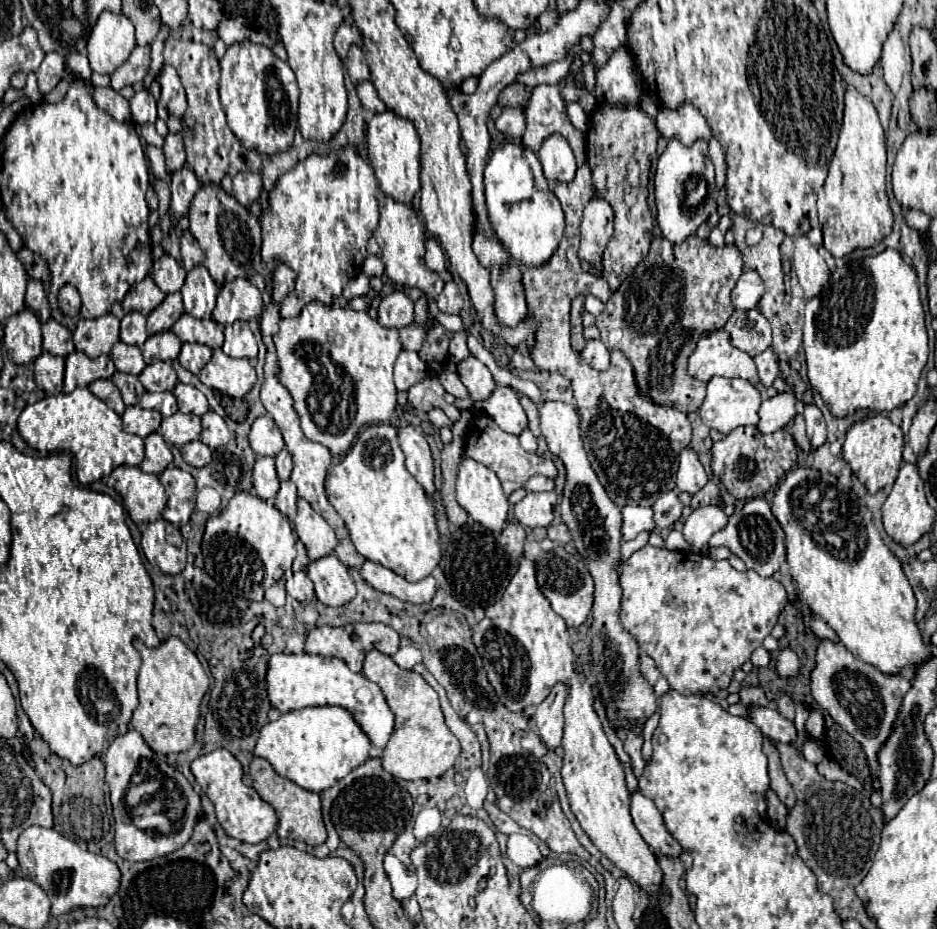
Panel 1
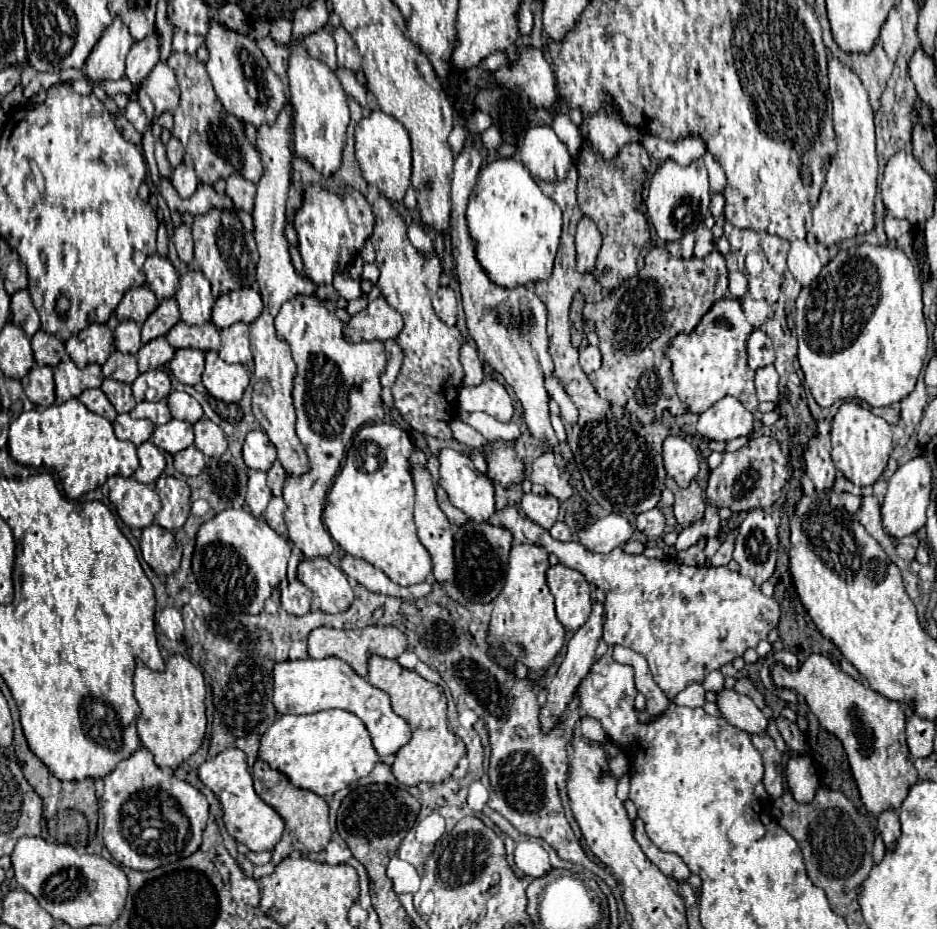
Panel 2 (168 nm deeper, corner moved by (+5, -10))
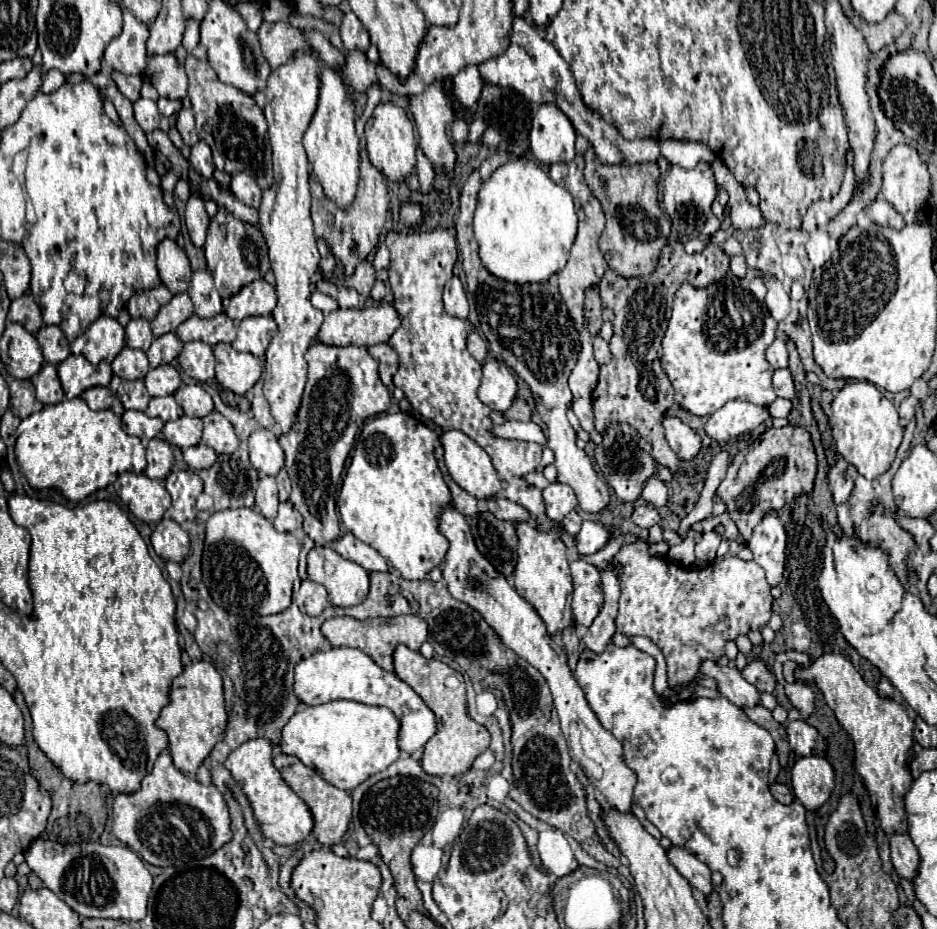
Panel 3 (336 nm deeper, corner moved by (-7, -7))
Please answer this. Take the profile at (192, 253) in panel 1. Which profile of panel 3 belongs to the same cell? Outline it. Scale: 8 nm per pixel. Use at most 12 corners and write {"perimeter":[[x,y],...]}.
{"perimeter":[[192,194],[184,220],[196,248],[204,246],[210,216],[204,200]]}

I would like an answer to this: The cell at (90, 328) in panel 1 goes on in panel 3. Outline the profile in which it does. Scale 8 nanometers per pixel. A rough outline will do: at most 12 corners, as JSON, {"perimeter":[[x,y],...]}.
{"perimeter":[[110,316],[70,343],[94,366],[124,348],[124,328]]}

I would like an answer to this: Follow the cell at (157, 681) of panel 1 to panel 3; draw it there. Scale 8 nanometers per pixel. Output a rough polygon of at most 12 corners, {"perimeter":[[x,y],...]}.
{"perimeter":[[206,662],[174,678],[158,726],[194,776],[224,738],[222,678]]}

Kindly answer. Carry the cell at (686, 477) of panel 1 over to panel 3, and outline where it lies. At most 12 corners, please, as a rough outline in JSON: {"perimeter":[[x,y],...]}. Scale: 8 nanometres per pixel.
{"perimeter":[[664,414],[662,428],[680,460],[700,452],[700,436],[680,418]]}

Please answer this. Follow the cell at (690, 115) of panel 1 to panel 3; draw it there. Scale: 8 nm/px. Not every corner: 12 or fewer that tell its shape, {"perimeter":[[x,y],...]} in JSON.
{"perimeter":[[660,140],[670,164],[694,168],[716,154],[700,142]]}

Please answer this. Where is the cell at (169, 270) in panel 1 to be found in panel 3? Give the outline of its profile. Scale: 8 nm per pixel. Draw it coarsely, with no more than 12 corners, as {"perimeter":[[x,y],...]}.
{"perimeter":[[176,244],[158,246],[158,272],[172,294],[186,292],[190,262]]}

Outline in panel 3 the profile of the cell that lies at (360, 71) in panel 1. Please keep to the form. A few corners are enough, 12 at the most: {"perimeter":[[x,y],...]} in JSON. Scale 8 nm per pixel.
{"perimeter":[[354,12],[344,16],[340,36],[344,52],[368,50],[368,30]]}

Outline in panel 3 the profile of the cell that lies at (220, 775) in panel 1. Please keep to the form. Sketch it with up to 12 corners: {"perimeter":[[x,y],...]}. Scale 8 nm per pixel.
{"perimeter":[[268,738],[224,764],[248,796],[262,834],[304,842],[314,818],[272,764]]}

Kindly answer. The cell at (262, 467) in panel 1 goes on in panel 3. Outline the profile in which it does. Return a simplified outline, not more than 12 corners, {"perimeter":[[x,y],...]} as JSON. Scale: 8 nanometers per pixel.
{"perimeter":[[262,476],[256,506],[268,520],[276,518],[278,488],[272,476]]}

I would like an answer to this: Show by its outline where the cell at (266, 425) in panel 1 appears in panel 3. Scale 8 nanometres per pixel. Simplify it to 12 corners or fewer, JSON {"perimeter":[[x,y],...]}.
{"perimeter":[[272,430],[250,434],[250,464],[276,476],[284,450]]}

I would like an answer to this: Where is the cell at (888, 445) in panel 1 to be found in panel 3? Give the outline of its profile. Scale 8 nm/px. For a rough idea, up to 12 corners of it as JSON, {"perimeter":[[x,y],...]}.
{"perimeter":[[870,382],[832,400],[838,454],[874,480],[902,442],[894,404]]}

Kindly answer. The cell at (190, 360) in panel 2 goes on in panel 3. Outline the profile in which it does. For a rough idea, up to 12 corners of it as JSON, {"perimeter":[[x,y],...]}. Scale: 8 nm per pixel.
{"perimeter":[[186,342],[178,364],[194,380],[214,378],[212,346]]}

